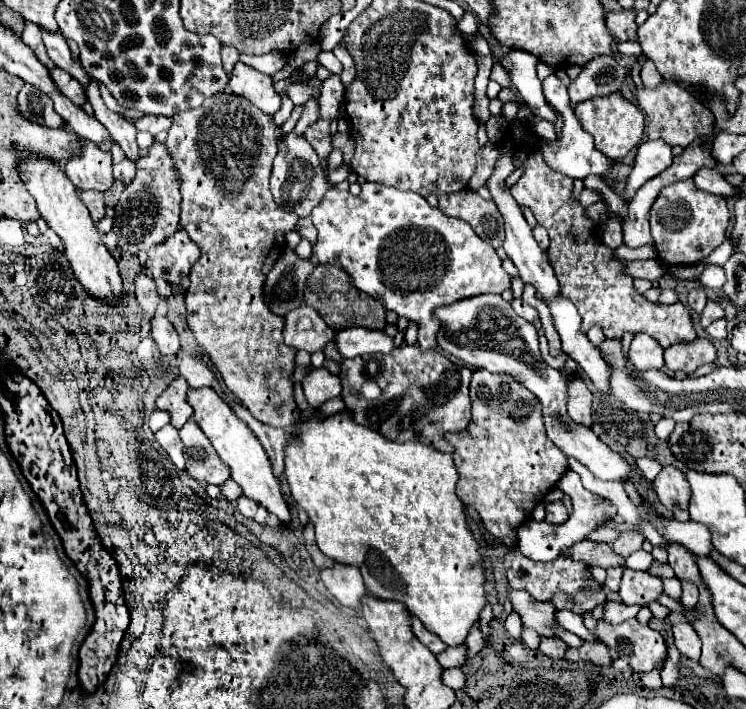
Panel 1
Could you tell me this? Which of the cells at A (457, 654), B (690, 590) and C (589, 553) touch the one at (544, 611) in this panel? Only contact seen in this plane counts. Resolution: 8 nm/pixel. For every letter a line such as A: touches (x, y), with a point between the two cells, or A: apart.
A: apart
B: apart
C: apart

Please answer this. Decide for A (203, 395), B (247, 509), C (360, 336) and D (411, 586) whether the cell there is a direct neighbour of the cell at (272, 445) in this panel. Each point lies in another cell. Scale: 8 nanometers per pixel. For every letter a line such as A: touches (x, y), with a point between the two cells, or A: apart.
A: touches (257, 438)
B: apart
C: apart
D: touches (284, 454)

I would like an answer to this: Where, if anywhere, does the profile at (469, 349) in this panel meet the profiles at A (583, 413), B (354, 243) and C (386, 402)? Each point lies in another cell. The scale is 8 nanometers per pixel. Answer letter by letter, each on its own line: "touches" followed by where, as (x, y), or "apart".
A: touches (567, 409)
B: touches (450, 304)
C: touches (454, 358)

